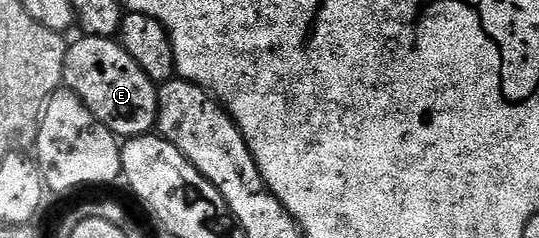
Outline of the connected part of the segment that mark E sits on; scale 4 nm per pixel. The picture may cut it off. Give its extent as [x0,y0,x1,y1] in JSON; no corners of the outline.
[63,35,159,139]

